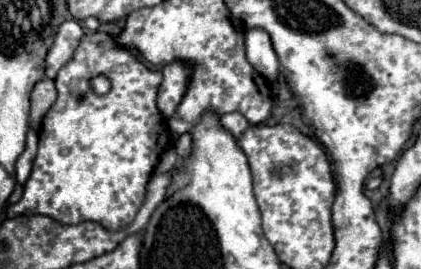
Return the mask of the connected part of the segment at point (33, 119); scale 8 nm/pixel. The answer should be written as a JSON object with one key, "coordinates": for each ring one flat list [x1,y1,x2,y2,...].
{"coordinates":[[43,77,30,94,30,127,35,131,40,131,41,119,43,115,49,111,49,107,55,103,57,99,57,91,55,91,55,83,47,77]]}

